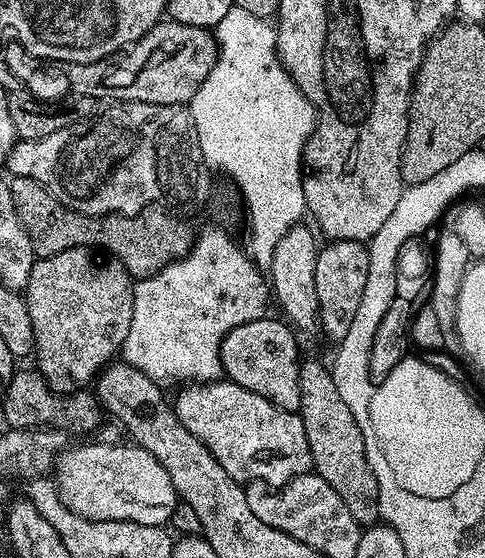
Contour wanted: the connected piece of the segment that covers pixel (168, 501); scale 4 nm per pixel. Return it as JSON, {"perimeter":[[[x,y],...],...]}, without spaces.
{"perimeter":[[[82,442],[79,448],[73,446],[67,447],[65,451],[59,455],[53,469],[53,483],[56,485],[56,496],[61,503],[66,505],[69,512],[75,516],[82,516],[85,520],[127,520],[133,524],[143,524],[144,526],[152,526],[153,528],[165,525],[173,510],[180,503],[178,499],[178,491],[172,486],[172,478],[168,478],[168,470],[164,470],[164,466],[160,466],[160,462],[156,462],[156,458],[152,458],[152,454],[148,454],[148,450],[138,447],[133,442],[125,442],[126,444],[86,444],[90,442]]]}

